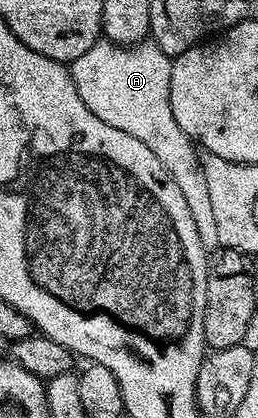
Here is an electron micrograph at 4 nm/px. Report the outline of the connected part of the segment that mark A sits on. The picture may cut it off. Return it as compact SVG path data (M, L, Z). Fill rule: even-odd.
M102 37L98 39L83 57L79 57L71 65L75 89L79 97L83 97L83 105L99 117L99 121L107 121L107 125L127 133L127 137L135 137L135 141L143 141L155 157L171 173L175 185L179 185L183 197L187 201L187 209L191 209L191 217L195 220L195 229L199 232L199 241L203 241L206 252L212 253L219 247L219 232L215 225L215 212L211 210L211 196L207 190L207 177L203 177L199 148L183 129L179 129L179 121L175 121L175 113L171 113L171 65L173 59L159 45L152 41L134 43L131 47L121 47Z

